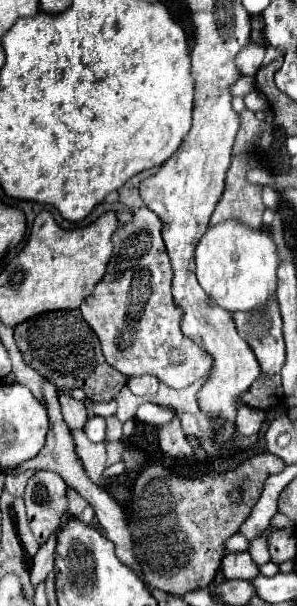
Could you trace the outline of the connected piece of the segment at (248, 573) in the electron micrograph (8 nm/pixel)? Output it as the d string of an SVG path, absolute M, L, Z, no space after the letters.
M247 551L225 555L221 561L221 571L223 571L223 577L227 581L229 579L249 579L251 581L259 575L257 565L253 563L253 559Z

